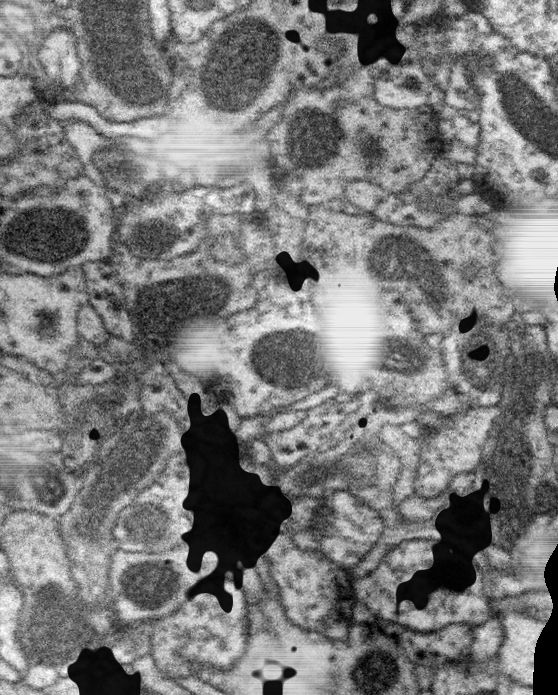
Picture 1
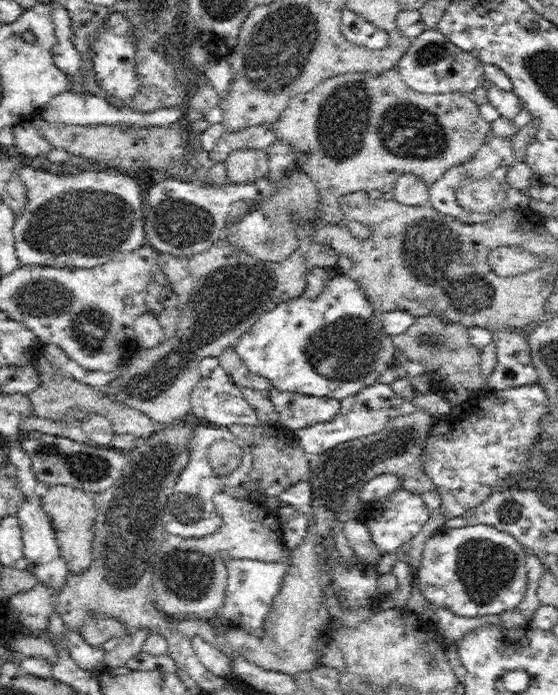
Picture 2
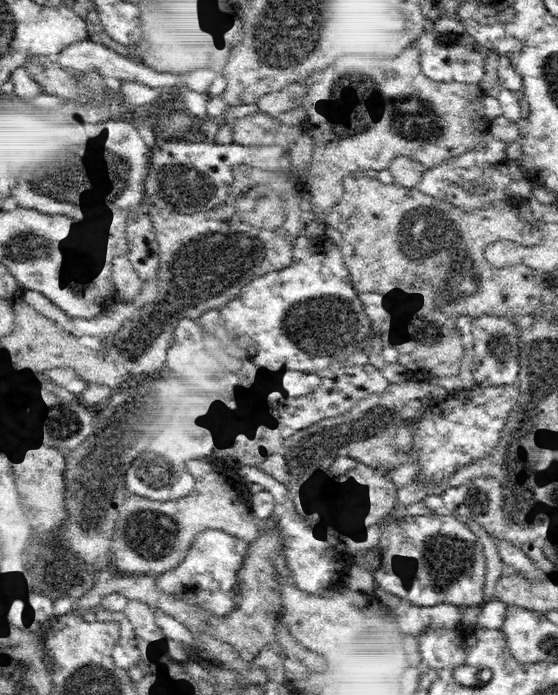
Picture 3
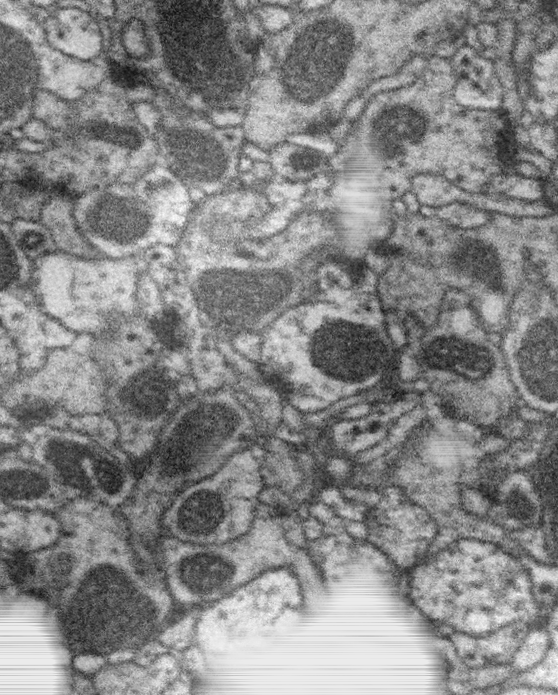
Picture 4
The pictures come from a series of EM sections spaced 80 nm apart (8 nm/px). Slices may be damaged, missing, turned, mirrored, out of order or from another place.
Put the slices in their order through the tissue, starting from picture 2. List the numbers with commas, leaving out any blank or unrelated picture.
2, 3, 1, 4

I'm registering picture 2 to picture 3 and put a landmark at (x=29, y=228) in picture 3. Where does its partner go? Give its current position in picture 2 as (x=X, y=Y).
(x=39, y=282)

